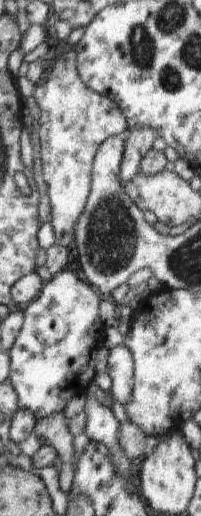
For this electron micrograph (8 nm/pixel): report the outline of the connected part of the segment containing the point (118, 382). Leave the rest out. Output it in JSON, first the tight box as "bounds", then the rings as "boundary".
{"bounds":[106,344,134,405],"boundary":[[[125,344],[110,349],[106,372],[111,377],[110,394],[113,400],[125,405],[130,400],[134,386],[134,361]]]}

